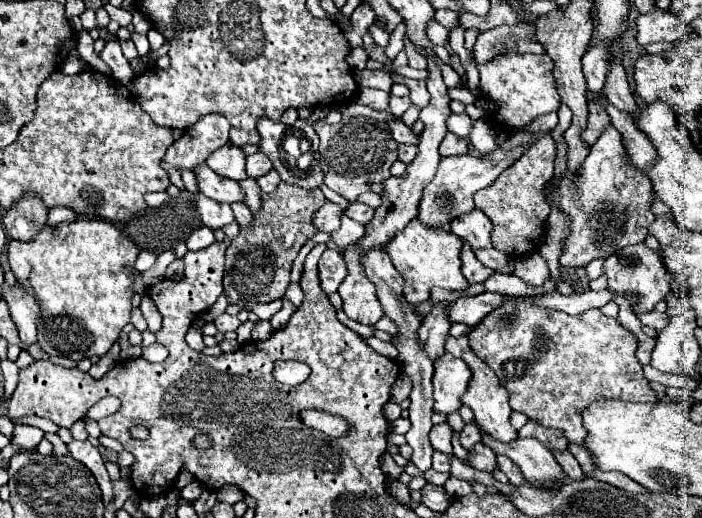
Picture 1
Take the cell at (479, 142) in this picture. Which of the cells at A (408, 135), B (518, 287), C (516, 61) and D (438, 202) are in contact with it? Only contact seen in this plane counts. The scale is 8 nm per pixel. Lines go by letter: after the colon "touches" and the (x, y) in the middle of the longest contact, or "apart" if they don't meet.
A: apart
B: apart
C: touches (490, 122)
D: touches (486, 152)

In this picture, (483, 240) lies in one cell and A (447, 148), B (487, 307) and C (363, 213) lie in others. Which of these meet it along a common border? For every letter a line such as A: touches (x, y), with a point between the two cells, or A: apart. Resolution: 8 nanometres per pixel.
A: apart
B: apart
C: apart

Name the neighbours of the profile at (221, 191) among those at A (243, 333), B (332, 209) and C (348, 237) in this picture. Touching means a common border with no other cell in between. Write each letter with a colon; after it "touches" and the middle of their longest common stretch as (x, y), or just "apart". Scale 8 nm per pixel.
A: apart
B: apart
C: apart

